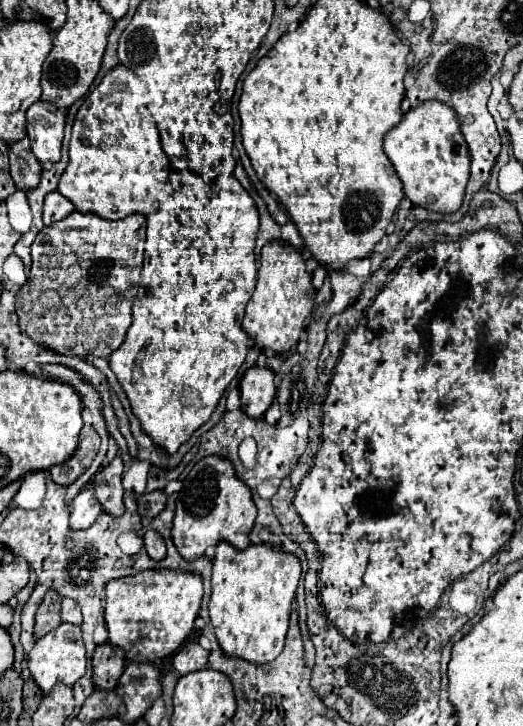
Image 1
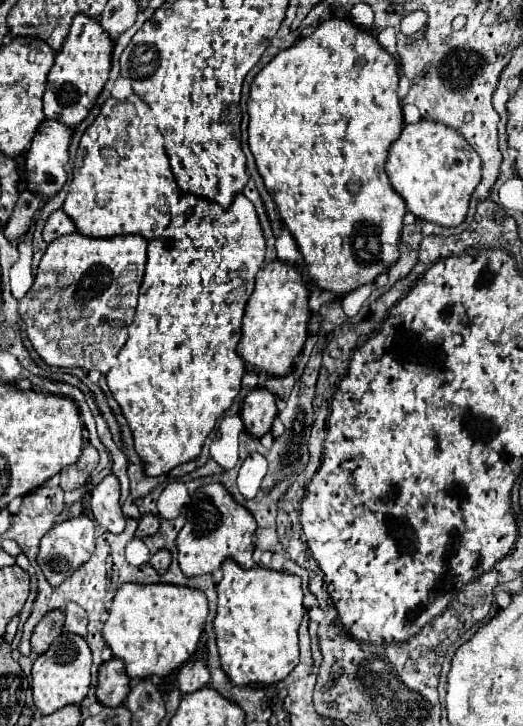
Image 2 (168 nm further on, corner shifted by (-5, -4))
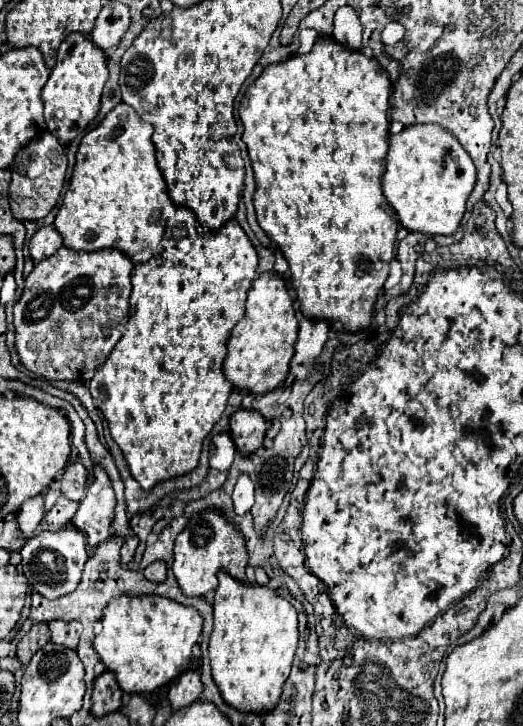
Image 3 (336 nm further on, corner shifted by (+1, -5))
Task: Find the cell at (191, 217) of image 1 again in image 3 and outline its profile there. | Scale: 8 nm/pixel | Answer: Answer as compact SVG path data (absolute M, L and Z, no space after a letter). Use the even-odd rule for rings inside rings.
M183 206L177 208L175 218L165 228L159 254L153 256L149 262L133 268L133 272L131 272L131 296L129 296L129 320L125 322L125 334L119 338L119 342L115 344L115 348L109 354L109 358L105 360L105 364L95 372L95 376L91 380L91 386L95 386L97 390L91 390L91 396L97 402L99 410L103 412L105 420L109 422L109 432L111 432L113 440L119 444L119 448L121 448L121 452L123 452L123 456L127 460L131 476L141 484L143 490L149 492L153 486L157 486L163 480L189 474L199 464L203 440L213 430L215 422L221 418L221 414L223 414L223 410L227 406L229 394L233 390L233 386L229 386L227 378L223 376L221 364L223 364L223 358L225 358L229 332L233 330L233 326L245 314L245 294L251 288L251 284L255 280L255 274L257 274L257 252L255 252L253 244L249 242L247 234L243 232L243 228L235 220L225 224L221 230L205 230L205 226L201 226L197 222L197 218L193 218L193 212L185 210Z

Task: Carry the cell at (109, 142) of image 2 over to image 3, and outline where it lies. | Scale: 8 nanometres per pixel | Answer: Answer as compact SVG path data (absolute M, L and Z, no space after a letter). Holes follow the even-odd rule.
M123 102L119 106L115 106L105 118L103 122L89 134L83 136L81 144L79 144L79 150L77 150L77 164L75 164L75 170L73 170L73 176L71 176L71 182L69 182L69 190L65 192L65 198L63 198L63 204L57 212L57 218L53 222L53 226L57 228L57 232L63 236L63 246L69 248L69 250L81 250L81 252L95 252L95 250L103 250L103 248L117 248L119 252L123 252L125 256L131 258L133 264L141 264L141 262L147 262L151 256L153 256L153 250L155 250L155 244L157 240L163 236L165 232L165 226L167 226L167 220L175 214L175 206L167 194L167 186L165 186L165 180L161 178L161 172L159 172L159 166L155 162L155 150L151 146L151 134L153 134L153 127L147 122L143 122L137 112L131 108L131 106L125 106Z

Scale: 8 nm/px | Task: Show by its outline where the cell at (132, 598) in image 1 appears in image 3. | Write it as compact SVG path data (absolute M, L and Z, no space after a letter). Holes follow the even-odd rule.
M121 596L109 602L101 618L103 630L93 648L127 694L153 692L189 670L191 648L201 634L203 618L195 608L161 596Z

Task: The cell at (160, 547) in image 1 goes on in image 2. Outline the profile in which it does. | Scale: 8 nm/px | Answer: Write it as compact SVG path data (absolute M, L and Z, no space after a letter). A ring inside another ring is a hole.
M159 549L159 551L151 557L149 563L151 563L153 569L157 569L159 573L163 573L163 571L167 571L167 567L171 565L171 555L169 555L167 549Z

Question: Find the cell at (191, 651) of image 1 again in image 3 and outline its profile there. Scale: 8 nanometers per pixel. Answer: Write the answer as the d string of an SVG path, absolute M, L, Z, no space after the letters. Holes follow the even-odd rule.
M185 672L177 680L171 682L167 698L171 702L171 708L179 710L179 708L185 708L185 706L197 702L201 692L203 692L203 686L201 686L199 674L197 672Z

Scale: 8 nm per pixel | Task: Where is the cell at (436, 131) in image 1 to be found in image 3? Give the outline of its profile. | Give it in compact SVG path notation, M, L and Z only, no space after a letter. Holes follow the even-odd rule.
M415 124L403 128L399 134L389 136L389 154L383 174L383 196L395 210L399 222L409 232L421 232L429 236L451 236L465 214L465 202L475 186L475 164L463 146L437 124Z

